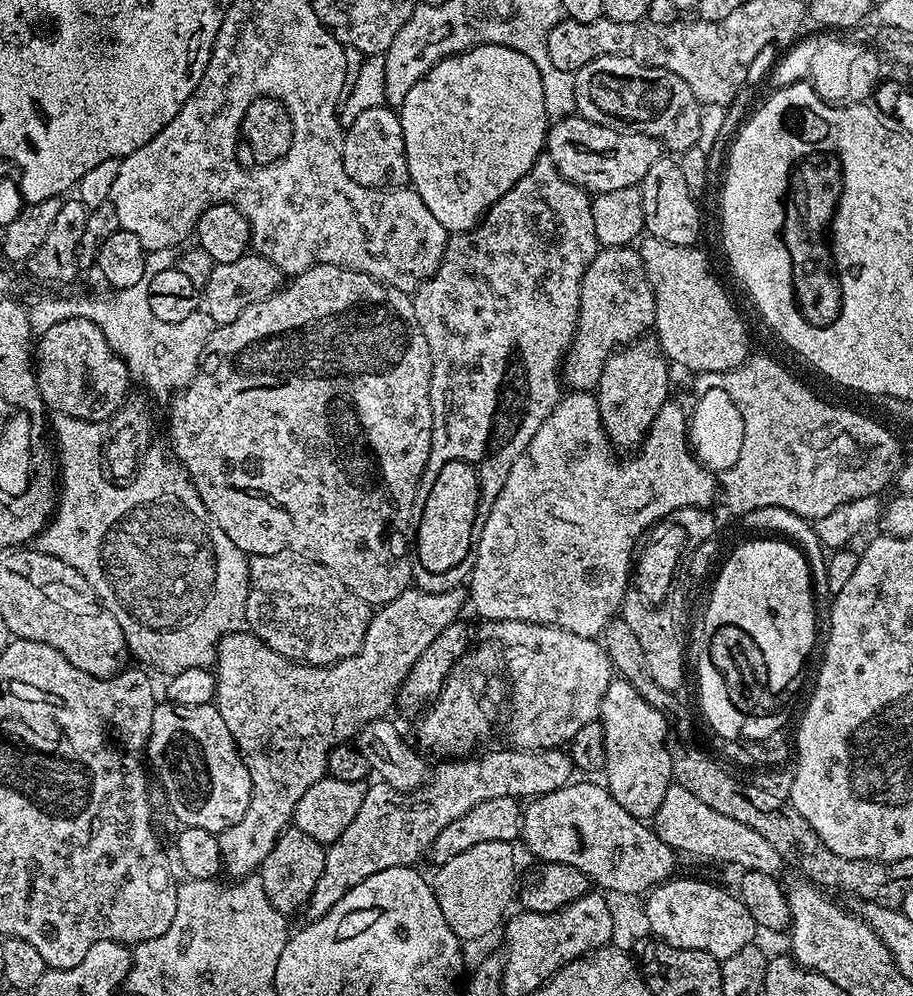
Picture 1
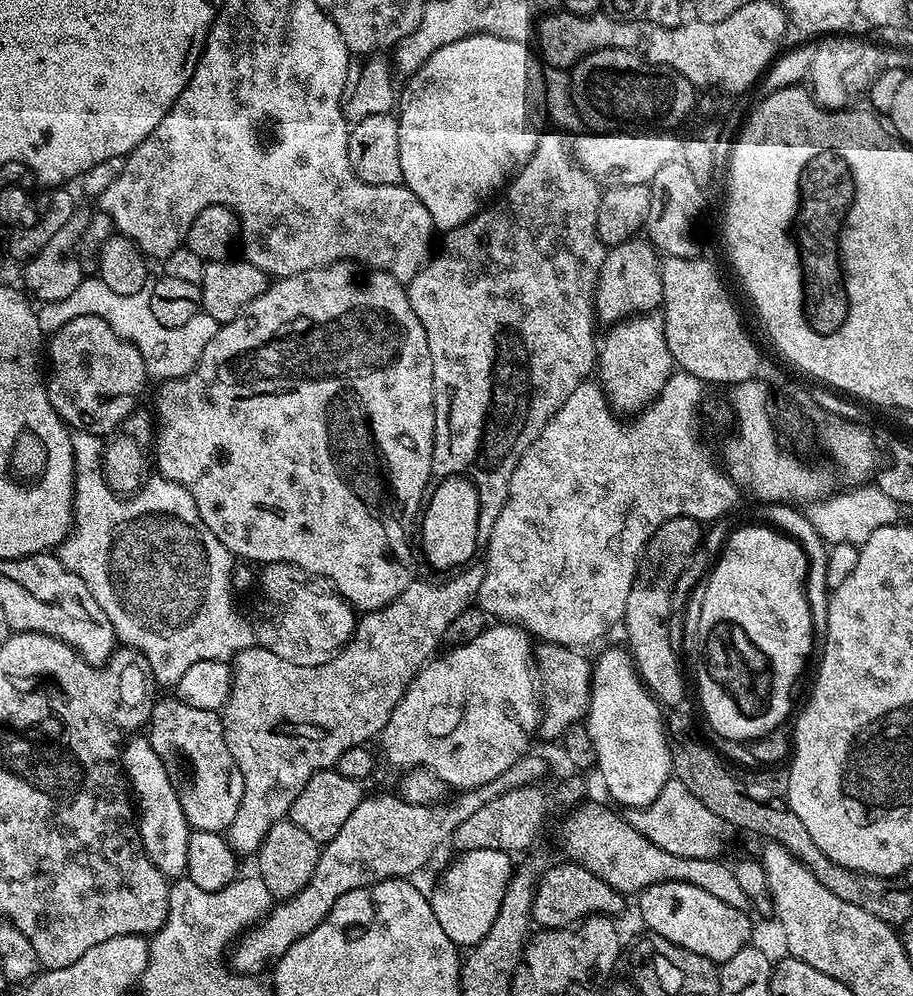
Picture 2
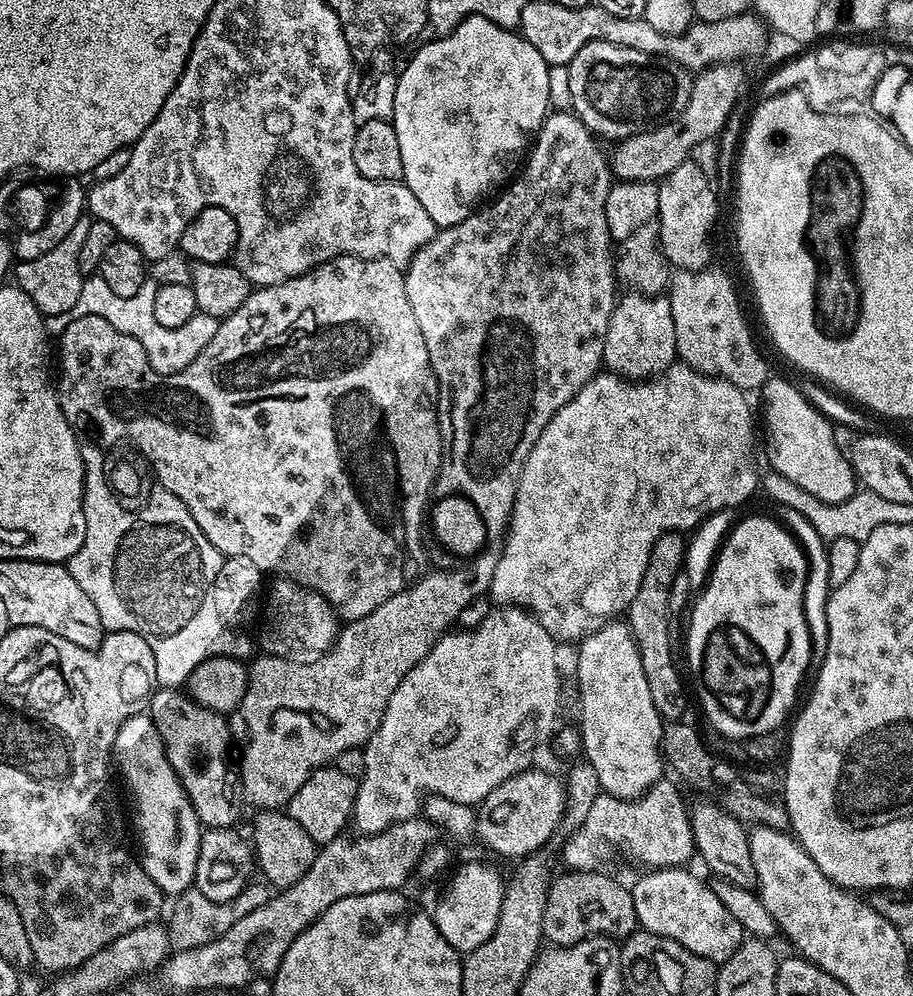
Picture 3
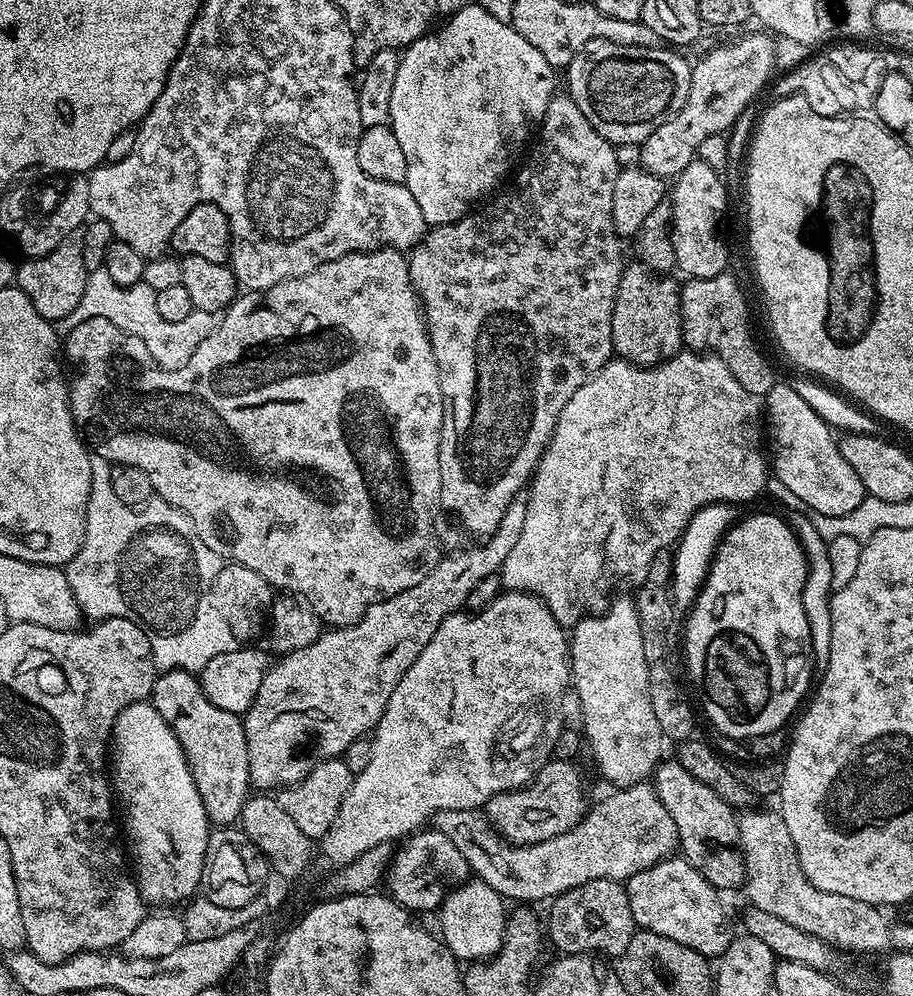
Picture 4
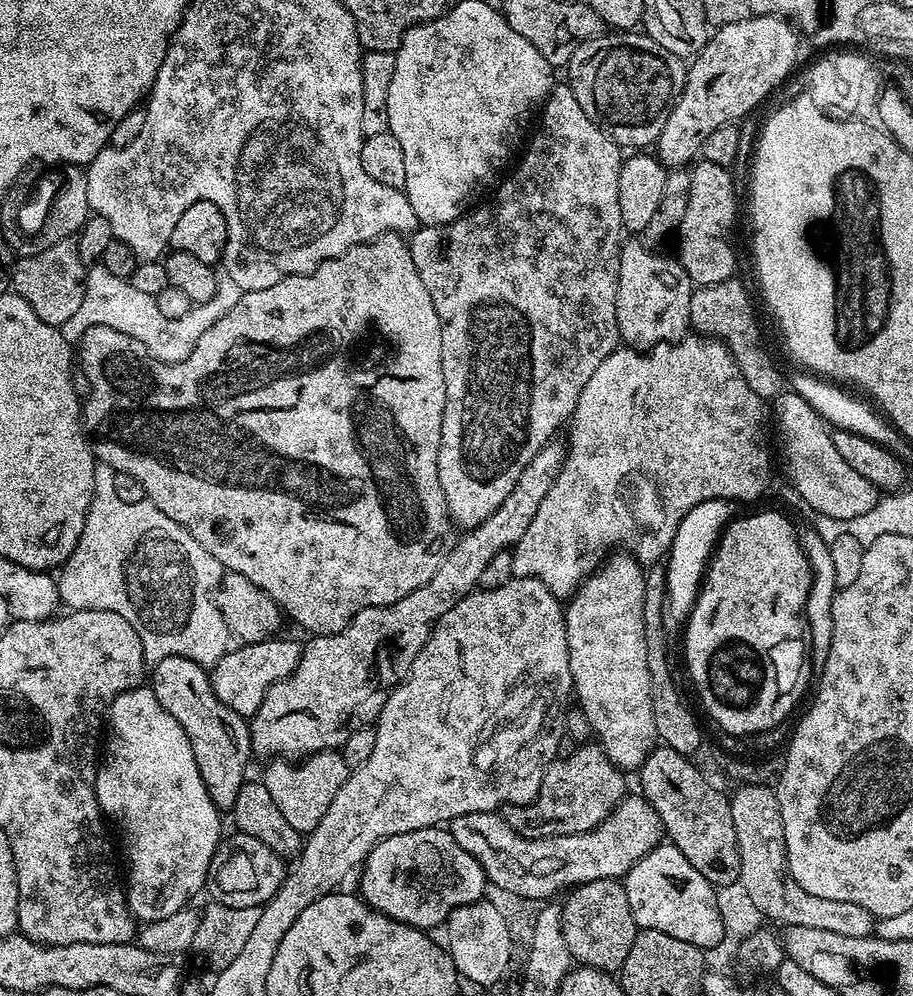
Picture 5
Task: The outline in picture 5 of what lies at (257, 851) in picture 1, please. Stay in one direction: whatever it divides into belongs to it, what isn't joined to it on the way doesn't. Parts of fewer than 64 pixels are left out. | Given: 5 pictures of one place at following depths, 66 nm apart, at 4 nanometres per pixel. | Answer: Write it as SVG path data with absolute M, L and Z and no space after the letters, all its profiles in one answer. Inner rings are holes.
M560 438L549 440L530 462L526 462L526 470L514 482L514 490L506 497L506 502L490 514L478 527L465 531L464 536L455 541L448 557L442 562L442 566L418 590L406 594L393 604L387 604L381 608L367 608L362 610L347 626L340 632L329 636L312 636L309 644L303 645L300 661L296 668L286 678L274 682L270 690L266 690L266 698L262 698L262 706L250 717L250 731L252 733L252 750L257 757L263 758L303 758L313 756L315 752L327 752L339 750L354 734L354 730L375 725L380 719L382 706L388 701L389 694L398 683L398 677L402 670L406 670L418 658L422 646L430 638L430 634L436 629L436 623L446 615L463 596L467 596L479 585L482 578L482 570L486 570L490 558L494 554L511 549L526 534L530 522L534 522L534 514L538 514L538 506L542 504L542 498L554 486L558 474L564 465L564 459L568 453L565 441Z

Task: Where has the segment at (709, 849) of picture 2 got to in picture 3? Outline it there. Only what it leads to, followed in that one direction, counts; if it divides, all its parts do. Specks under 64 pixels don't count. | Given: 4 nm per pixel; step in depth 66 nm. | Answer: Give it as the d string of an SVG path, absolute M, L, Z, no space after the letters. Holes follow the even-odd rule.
M662 778L653 784L638 800L623 800L617 796L601 794L594 798L594 806L590 806L590 814L586 814L586 822L573 836L564 842L562 857L565 869L572 872L597 871L608 860L611 852L622 852L648 868L674 868L687 865L688 860L695 857L695 844L691 827L691 815L688 804L684 802L677 786L669 778Z

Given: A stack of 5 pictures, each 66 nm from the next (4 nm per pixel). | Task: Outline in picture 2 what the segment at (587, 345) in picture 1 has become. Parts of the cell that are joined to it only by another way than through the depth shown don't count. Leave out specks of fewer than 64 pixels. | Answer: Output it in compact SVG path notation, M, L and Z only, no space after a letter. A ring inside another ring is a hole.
M633 238L608 248L604 254L602 270L596 280L596 314L605 325L617 324L630 316L652 314L664 303L661 257L644 238Z

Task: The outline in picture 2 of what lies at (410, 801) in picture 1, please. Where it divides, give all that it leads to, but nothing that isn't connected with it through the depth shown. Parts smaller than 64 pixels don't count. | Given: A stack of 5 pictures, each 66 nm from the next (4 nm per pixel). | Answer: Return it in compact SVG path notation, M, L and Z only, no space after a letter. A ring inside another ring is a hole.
M529 754L523 756L518 762L514 762L514 766L510 766L510 770L498 774L498 778L494 778L489 784L461 791L457 795L460 796L457 800L450 801L451 799L449 799L439 806L407 804L403 798L394 794L393 796L369 795L361 800L358 810L354 810L354 814L350 814L350 818L342 825L342 830L338 830L338 834L334 834L332 841L321 847L318 866L314 866L314 878L310 878L310 882L306 882L306 886L298 894L294 894L294 898L277 903L272 911L243 937L242 943L244 945L236 952L237 965L235 964L235 967L246 976L256 976L263 968L271 969L276 961L283 958L286 950L290 950L290 946L294 946L294 942L298 942L298 938L306 938L306 934L310 934L310 930L314 930L314 926L318 926L326 919L336 904L336 900L342 898L342 894L350 894L350 890L368 888L371 884L377 884L383 880L403 880L415 877L415 872L443 844L447 845L451 841L454 830L458 830L458 826L462 826L462 822L466 822L466 818L470 818L470 814L474 814L474 810L486 806L486 802L490 802L515 788L521 788L527 784L539 785L540 779L547 772L548 768L544 765L543 758Z

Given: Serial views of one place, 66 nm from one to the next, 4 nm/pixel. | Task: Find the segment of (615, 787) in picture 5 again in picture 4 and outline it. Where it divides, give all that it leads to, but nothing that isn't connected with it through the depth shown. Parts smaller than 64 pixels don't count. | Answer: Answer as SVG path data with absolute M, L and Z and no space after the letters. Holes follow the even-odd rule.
M549 759L540 769L535 780L523 788L515 788L512 792L494 794L484 805L482 811L496 828L496 833L512 844L537 844L543 840L554 838L558 834L566 834L584 816L590 800L584 797L584 780L580 777L577 765L570 760Z

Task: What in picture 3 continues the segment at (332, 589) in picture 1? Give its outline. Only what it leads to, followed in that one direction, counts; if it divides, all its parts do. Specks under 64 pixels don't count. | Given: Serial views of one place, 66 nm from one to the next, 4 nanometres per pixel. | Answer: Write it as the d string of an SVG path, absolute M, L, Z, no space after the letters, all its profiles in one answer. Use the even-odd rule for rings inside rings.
M287 578L273 581L272 589L267 589L262 604L264 625L260 628L260 644L264 648L261 649L269 656L312 664L332 649L336 637L340 635L341 621L324 596Z

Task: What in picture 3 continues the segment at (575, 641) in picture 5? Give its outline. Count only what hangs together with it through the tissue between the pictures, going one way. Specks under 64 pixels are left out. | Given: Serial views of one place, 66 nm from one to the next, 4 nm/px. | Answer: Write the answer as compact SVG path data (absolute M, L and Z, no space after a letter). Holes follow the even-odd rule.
M627 623L604 624L579 641L576 684L580 687L578 727L584 743L583 759L598 770L598 782L607 795L638 800L666 772L662 755L664 724L650 698L642 658Z

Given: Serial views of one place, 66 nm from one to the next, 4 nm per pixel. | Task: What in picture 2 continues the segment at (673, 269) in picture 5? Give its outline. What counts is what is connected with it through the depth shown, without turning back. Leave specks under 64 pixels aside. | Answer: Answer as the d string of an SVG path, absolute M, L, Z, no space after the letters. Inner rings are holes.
M660 314L630 316L627 320L620 320L611 325L607 331L605 336L603 333L602 343L598 348L598 380L604 389L604 397L617 413L639 414L656 401L656 396L666 386L674 371L670 346L666 346L664 317Z

